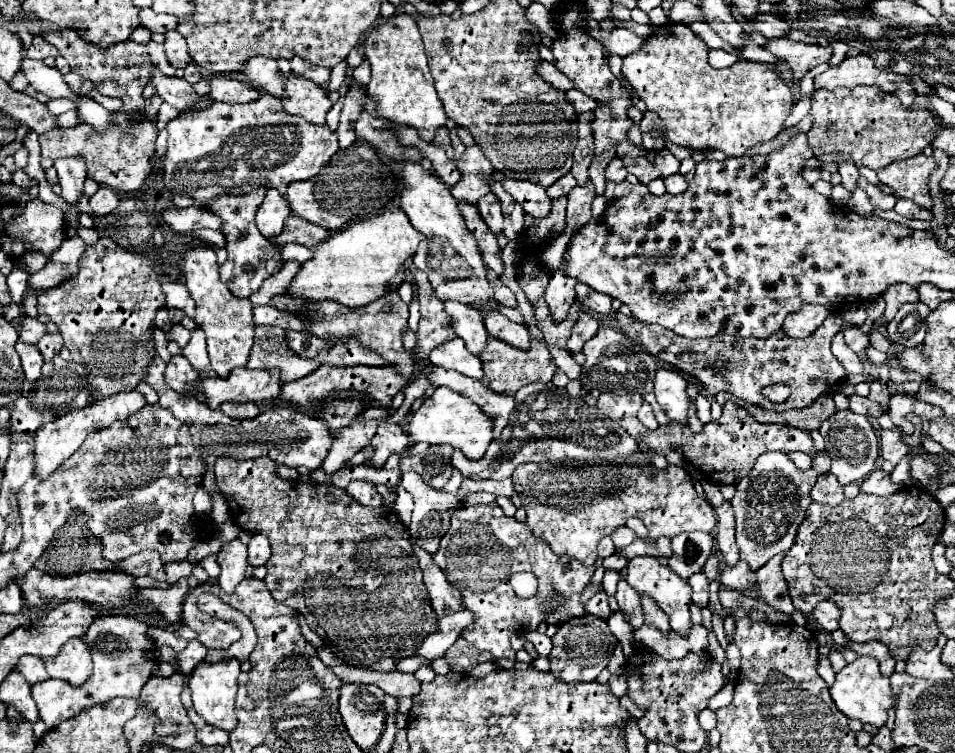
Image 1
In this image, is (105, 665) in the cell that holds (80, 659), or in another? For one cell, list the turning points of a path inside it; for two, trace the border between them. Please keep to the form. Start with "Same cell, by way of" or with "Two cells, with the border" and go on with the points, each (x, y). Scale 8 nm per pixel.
Two cells, with the border (49, 678), (61, 679), (68, 681), (73, 686), (80, 686), (92, 676), (94, 658), (91, 656), (90, 650), (82, 637)

